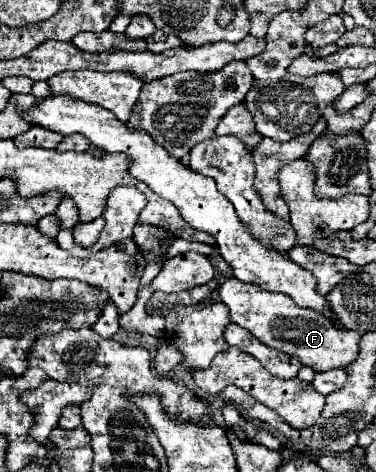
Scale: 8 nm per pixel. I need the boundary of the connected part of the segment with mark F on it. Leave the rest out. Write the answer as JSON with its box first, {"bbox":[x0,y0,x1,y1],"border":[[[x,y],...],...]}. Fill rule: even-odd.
{"bbox":[218,278,358,372],"border":[[[236,278],[226,280],[218,288],[218,294],[230,308],[230,318],[234,324],[250,330],[262,344],[296,356],[302,364],[314,368],[316,372],[346,368],[358,356],[358,332],[336,328],[328,318],[324,318],[324,314],[296,306],[286,294],[266,292],[260,286],[244,284]]]}

